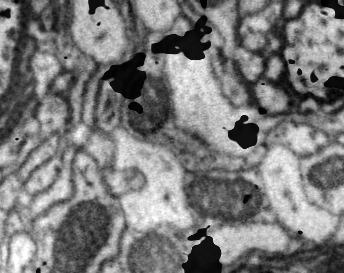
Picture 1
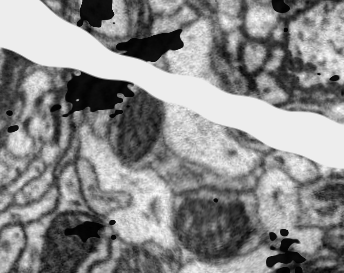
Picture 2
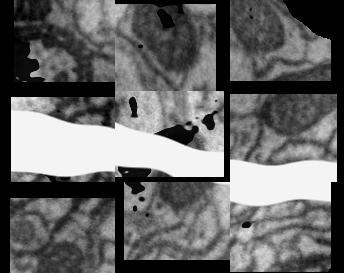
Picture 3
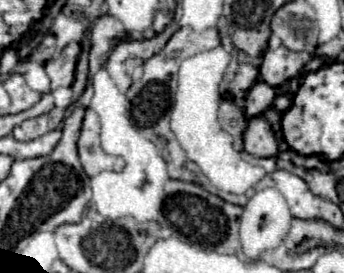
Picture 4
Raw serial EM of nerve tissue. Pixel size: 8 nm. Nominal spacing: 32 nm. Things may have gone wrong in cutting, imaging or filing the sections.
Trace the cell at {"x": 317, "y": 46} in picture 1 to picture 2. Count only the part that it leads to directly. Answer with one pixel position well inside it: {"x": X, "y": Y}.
{"x": 328, "y": 44}

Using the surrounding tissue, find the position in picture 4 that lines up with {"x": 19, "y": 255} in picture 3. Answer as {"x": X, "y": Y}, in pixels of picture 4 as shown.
{"x": 296, "y": 0}

